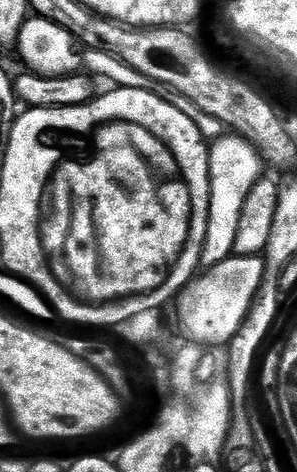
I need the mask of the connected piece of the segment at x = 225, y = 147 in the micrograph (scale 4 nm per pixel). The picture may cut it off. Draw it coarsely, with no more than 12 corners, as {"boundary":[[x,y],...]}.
{"boundary":[[232,133],[209,148],[211,205],[201,267],[233,255],[239,213],[263,178],[257,148]]}

